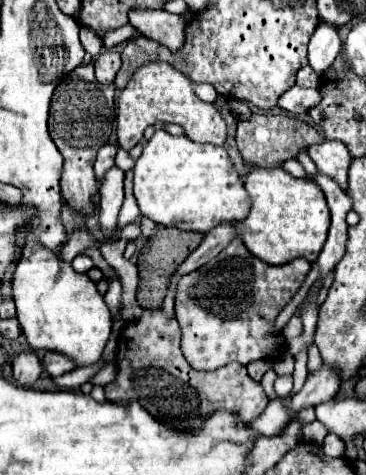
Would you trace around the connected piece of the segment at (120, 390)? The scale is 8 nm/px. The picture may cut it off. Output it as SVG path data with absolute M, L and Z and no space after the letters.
M146 309L138 321L126 323L126 327L122 329L122 335L120 335L116 369L118 369L116 379L112 383L104 385L106 399L110 399L110 401L136 399L146 411L150 411L154 417L158 417L164 425L170 425L176 429L190 427L192 431L196 431L206 421L206 417L218 409L228 409L232 413L238 413L244 421L254 421L256 417L260 417L260 413L268 405L268 397L266 397L262 385L256 383L254 379L250 379L250 375L246 373L246 367L238 361L232 361L216 371L210 371L210 373L192 369L180 351L178 321L174 317L164 317L162 311L148 311Z

